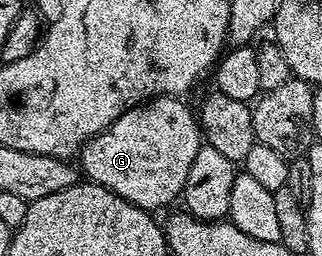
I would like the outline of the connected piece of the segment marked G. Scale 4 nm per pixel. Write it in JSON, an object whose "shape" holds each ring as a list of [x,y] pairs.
{"shape":[[[163,95],[122,114],[107,130],[90,138],[79,151],[77,162],[82,173],[90,181],[148,212],[156,212],[174,199],[176,201],[182,195],[189,167],[203,144],[198,119],[194,111],[190,111],[182,102],[176,95]]]}

